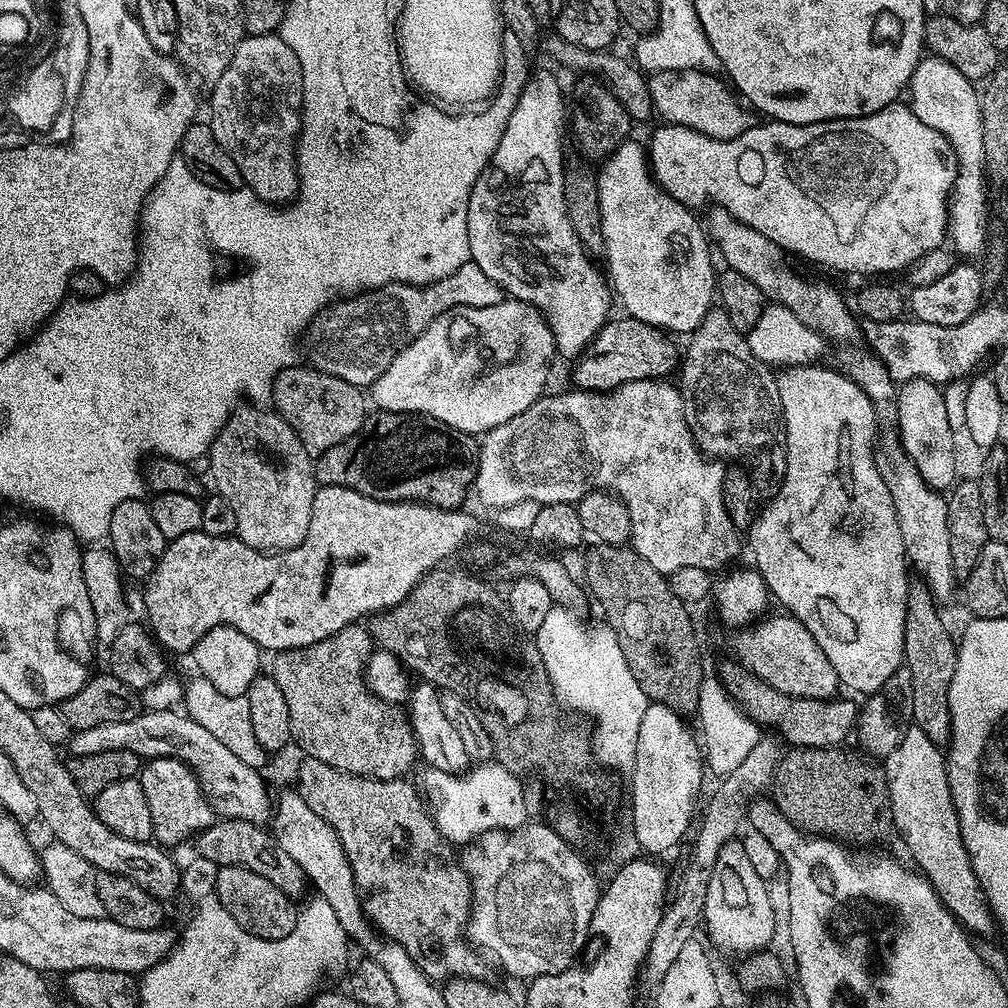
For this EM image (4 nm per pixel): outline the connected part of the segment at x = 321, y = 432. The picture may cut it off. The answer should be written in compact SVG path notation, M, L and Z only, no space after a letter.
M311 366L300 367L284 368L273 378L270 404L294 430L294 434L298 434L307 452L327 452L329 448L338 446L338 442L346 442L346 438L363 426L370 412L370 404L358 386L342 382L342 378Z

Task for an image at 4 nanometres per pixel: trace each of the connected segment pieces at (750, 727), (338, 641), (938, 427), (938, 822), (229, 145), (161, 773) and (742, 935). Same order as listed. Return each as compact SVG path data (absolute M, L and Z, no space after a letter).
M706 678L698 694L698 706L695 715L700 716L699 735L702 737L702 751L706 761L706 768L716 778L723 778L729 772L738 770L742 762L746 762L746 754L754 750L762 735L761 725L754 723L735 702L732 695L724 689L719 679Z
M351 624L330 638L322 638L322 642L275 653L271 657L270 675L286 697L292 740L300 743L311 759L326 762L326 766L334 766L355 776L369 776L371 780L398 780L412 763L417 763L416 735L412 733L412 725L399 707L377 699L369 691L364 675L368 658L374 651L374 641L371 631L367 627L360 627L364 626Z
M915 378L905 381L898 390L896 399L896 424L897 435L900 443L915 468L918 469L920 476L925 484L933 491L944 492L951 489L957 481L958 475L955 468L955 456L953 452L953 432L954 422L950 420L947 397L941 393L941 387L935 382L930 382L924 378Z
M908 726L903 729L900 744L894 746L894 750L883 758L882 767L890 790L892 824L895 831L896 828L900 831L912 855L911 863L932 884L938 898L962 924L973 933L976 931L977 937L991 937L991 932L997 931L998 925L978 882L978 874L974 874L970 854L962 842L962 830L954 798L950 794L945 753L930 742L930 738L926 738L920 728Z
M278 34L266 36L245 35L230 58L230 66L222 70L222 78L211 85L212 117L210 123L214 138L234 158L234 166L242 174L247 191L273 206L284 206L295 200L300 191L300 179L296 173L296 141L300 139L300 111L302 98L302 70L298 58Z
M169 756L149 759L141 767L138 779L150 805L152 834L155 843L161 846L180 844L184 839L195 837L214 823L214 809L204 795L198 778L186 764Z
M733 838L724 843L711 870L703 906L704 931L718 951L749 956L769 945L776 928L776 914L768 888L767 881L752 869L743 841Z

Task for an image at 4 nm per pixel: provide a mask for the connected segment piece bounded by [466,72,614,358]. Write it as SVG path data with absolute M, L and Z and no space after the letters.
M548 72L529 75L514 106L514 114L510 114L510 122L506 122L498 150L494 150L488 165L472 184L466 226L471 263L476 264L486 278L494 278L511 299L535 306L550 326L557 353L561 357L575 358L608 323L614 293L605 273L592 265L593 257L582 246L578 234L574 234L574 226L568 217L564 201L566 159L564 144L560 141L564 136L560 129L563 124L564 96L560 93L559 82Z

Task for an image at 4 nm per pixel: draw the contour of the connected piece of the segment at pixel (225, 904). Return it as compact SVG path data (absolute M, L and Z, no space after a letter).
M240 864L218 868L214 896L219 907L256 940L286 938L286 934L290 934L296 925L298 908L292 905L295 903L290 897L262 874L243 868Z

